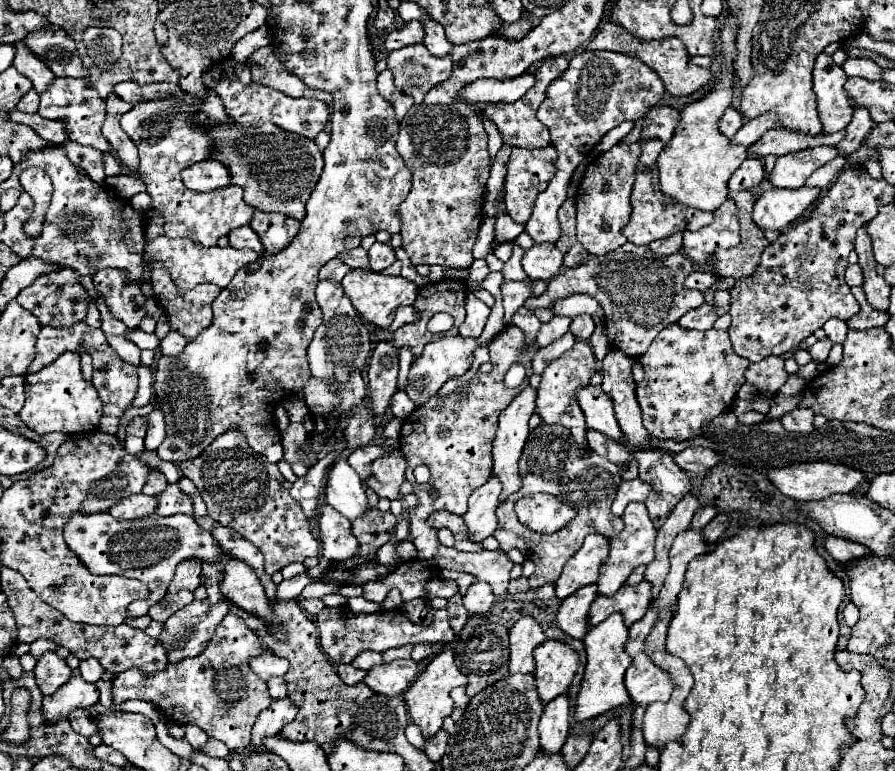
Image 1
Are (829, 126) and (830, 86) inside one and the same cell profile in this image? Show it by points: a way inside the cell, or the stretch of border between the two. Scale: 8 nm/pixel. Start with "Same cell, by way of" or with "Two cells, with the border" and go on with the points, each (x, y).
Same cell, by way of (826, 105)

